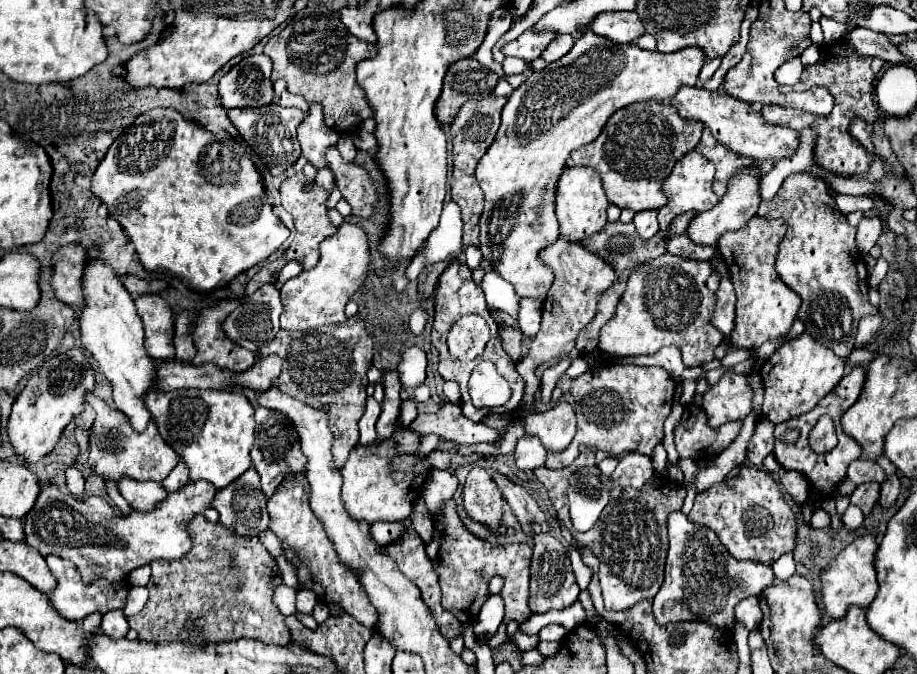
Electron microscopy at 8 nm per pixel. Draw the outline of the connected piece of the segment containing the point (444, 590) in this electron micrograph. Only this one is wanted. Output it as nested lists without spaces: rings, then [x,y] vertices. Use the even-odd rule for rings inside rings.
[[[449,504],[449,508],[445,508],[445,524],[435,526],[435,536],[433,536],[435,544],[439,544],[435,558],[433,558],[433,566],[435,572],[439,574],[439,584],[441,584],[441,594],[443,600],[441,604],[453,606],[447,608],[453,616],[457,616],[459,622],[463,624],[473,624],[477,620],[479,608],[481,604],[489,598],[489,590],[487,584],[491,580],[493,574],[501,574],[505,578],[505,586],[501,590],[501,596],[505,600],[505,622],[515,620],[521,622],[525,620],[531,612],[527,606],[527,588],[529,588],[529,560],[531,560],[531,544],[507,544],[507,546],[491,546],[481,542],[479,538],[475,538],[471,532],[465,530],[465,526],[461,524],[457,512],[455,512],[455,504]]]

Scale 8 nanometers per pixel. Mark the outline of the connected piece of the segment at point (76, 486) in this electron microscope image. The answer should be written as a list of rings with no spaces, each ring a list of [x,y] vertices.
[[[69,466],[69,468],[65,470],[65,476],[67,476],[67,488],[69,488],[69,492],[71,492],[73,496],[81,496],[81,492],[83,492],[83,482],[85,482],[85,478],[81,476],[81,472],[79,472],[75,466]]]

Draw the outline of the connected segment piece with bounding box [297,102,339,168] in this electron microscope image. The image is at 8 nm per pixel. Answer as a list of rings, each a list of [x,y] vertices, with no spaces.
[[[313,102],[309,104],[309,114],[303,118],[303,122],[297,128],[297,140],[301,144],[303,156],[315,166],[315,168],[325,168],[325,148],[337,144],[339,134],[331,130],[323,122],[323,108],[321,104]]]

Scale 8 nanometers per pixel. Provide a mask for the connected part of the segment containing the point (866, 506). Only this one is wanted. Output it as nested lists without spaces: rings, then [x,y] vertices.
[[[869,482],[869,484],[859,484],[855,486],[855,490],[851,492],[851,504],[859,506],[863,510],[863,514],[869,514],[875,506],[879,498],[879,484],[877,482]]]

